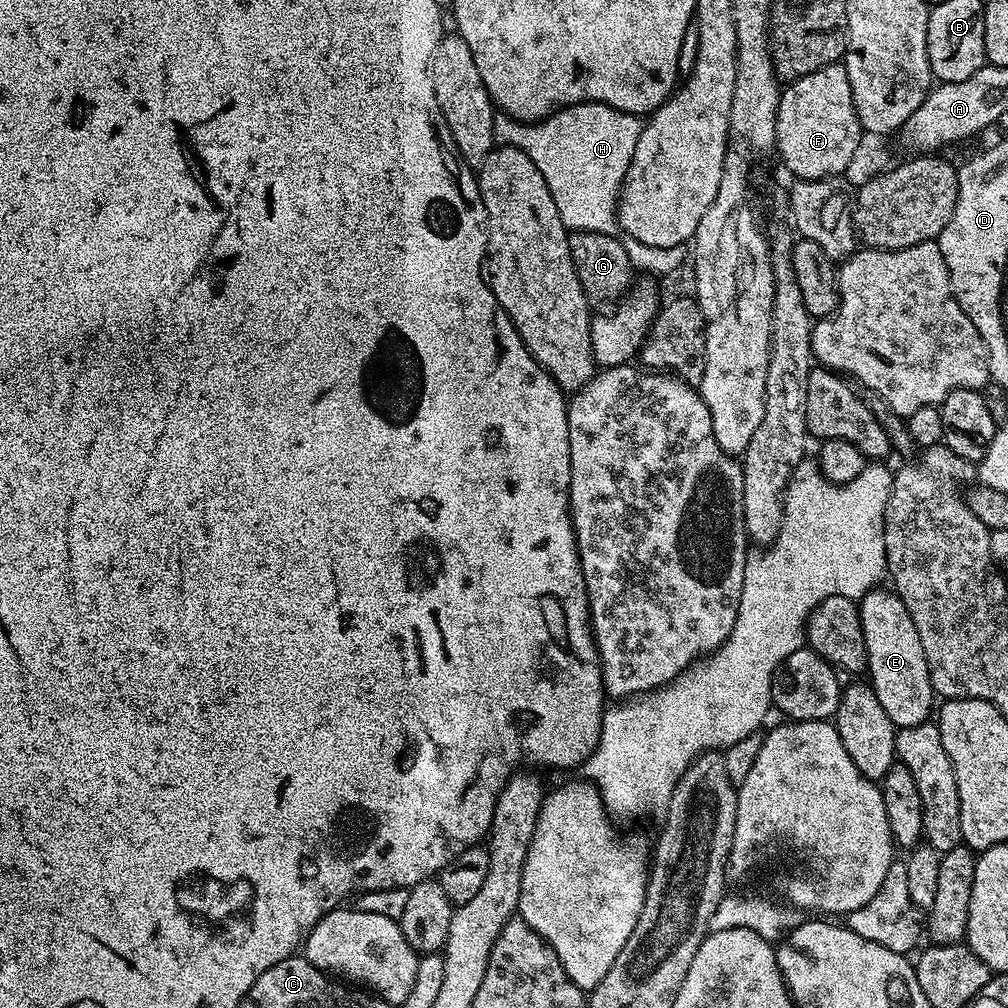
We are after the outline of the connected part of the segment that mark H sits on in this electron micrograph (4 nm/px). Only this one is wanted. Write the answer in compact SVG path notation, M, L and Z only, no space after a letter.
M569 104L566 108L557 108L552 115L543 120L525 122L513 120L507 114L498 114L494 118L494 134L501 145L513 144L522 150L538 166L542 178L546 178L546 186L550 186L550 194L554 198L554 206L558 206L558 214L564 227L572 232L606 232L617 231L616 201L620 187L624 184L624 175L634 158L634 146L638 146L638 138L642 127L641 117L632 116L617 108L605 104Z

